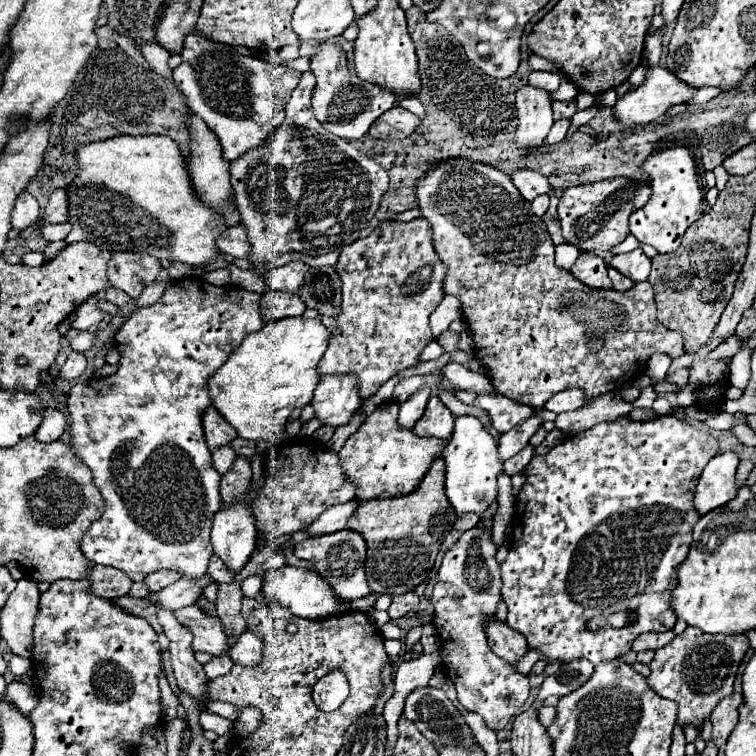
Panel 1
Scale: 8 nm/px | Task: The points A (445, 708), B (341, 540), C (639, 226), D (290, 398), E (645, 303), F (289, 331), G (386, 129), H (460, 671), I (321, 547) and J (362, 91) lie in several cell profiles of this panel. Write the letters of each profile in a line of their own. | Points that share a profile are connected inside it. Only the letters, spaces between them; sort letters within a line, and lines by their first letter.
A
B I
C
D F
E
G
H
J

